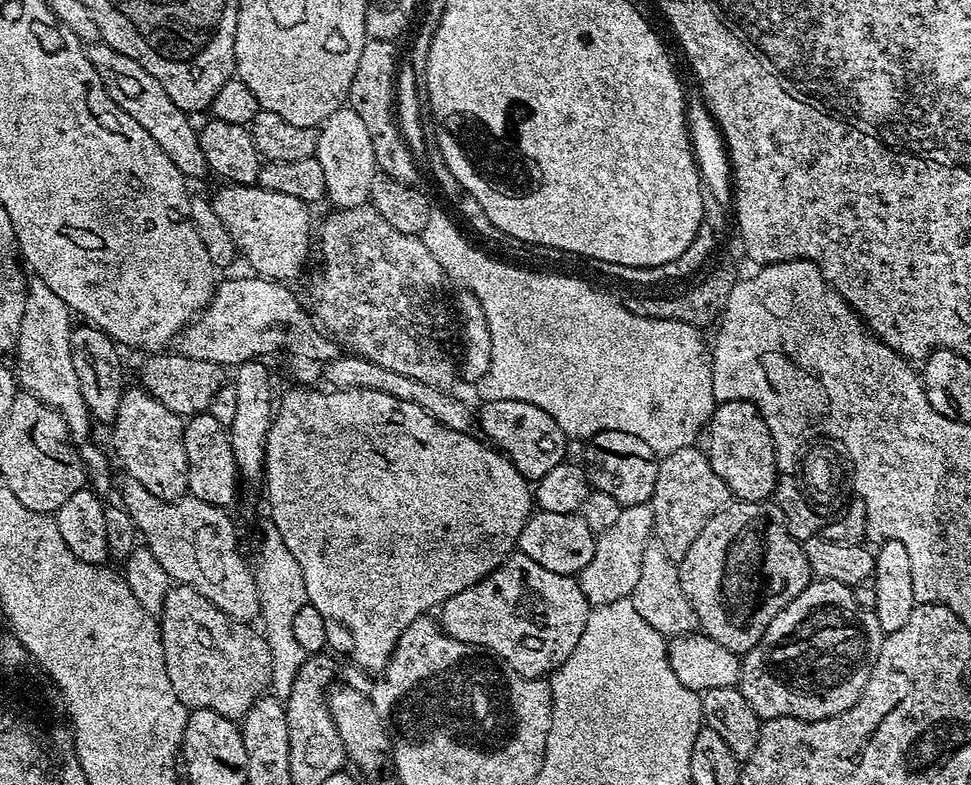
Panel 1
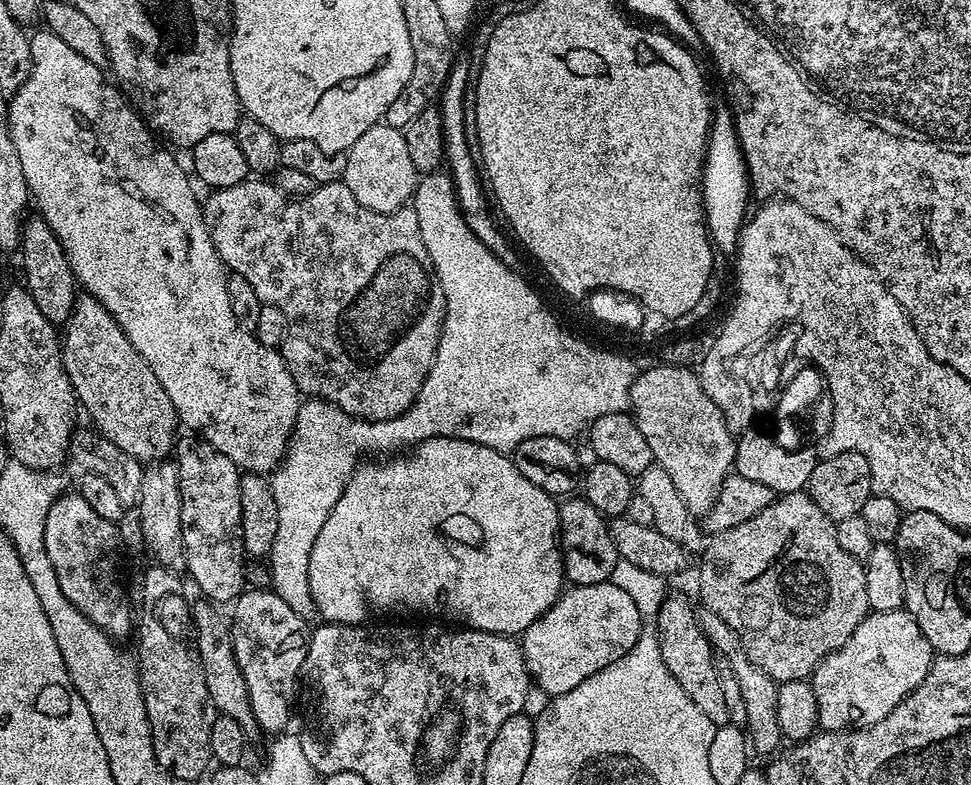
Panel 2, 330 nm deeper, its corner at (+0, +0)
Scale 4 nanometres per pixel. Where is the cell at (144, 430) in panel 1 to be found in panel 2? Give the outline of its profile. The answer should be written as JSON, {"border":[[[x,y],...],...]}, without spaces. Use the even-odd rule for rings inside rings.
{"border":[[[77,295],[74,310],[62,332],[62,355],[64,369],[72,383],[72,390],[76,393],[79,407],[83,411],[85,408],[89,418],[96,423],[93,424],[95,431],[110,438],[110,442],[114,442],[118,450],[126,450],[126,454],[130,454],[144,466],[169,459],[173,455],[178,443],[178,421],[170,402],[170,394],[162,390],[162,382],[154,378],[154,370],[150,370],[142,354],[138,354],[138,350],[130,346],[130,338],[126,338],[122,326],[118,326],[110,310],[106,310],[106,306],[102,306],[102,302],[98,302],[93,296]]]}

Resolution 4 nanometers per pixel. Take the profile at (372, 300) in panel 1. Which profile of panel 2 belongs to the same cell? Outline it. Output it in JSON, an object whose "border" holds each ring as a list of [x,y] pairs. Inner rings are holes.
{"border":[[[249,178],[238,182],[238,186],[217,188],[207,193],[208,201],[205,199],[202,204],[204,221],[210,242],[214,242],[214,250],[220,255],[220,263],[229,273],[246,278],[254,294],[258,294],[261,304],[278,306],[278,310],[286,314],[288,337],[283,342],[282,355],[301,394],[330,402],[357,420],[389,420],[402,415],[418,398],[422,382],[426,382],[430,374],[446,314],[446,298],[442,294],[442,286],[436,281],[426,242],[422,242],[422,234],[418,230],[418,214],[410,206],[399,208],[397,212],[370,210],[362,206],[342,182],[321,184],[309,196],[289,198],[275,183],[268,181],[267,184],[264,180],[267,179]]]}

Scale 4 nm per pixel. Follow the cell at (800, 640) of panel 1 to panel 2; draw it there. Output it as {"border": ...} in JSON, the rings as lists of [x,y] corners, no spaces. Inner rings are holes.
{"border":[[[907,610],[869,611],[841,648],[822,658],[810,683],[818,706],[816,723],[825,732],[869,728],[902,703],[924,681],[934,650]]]}

